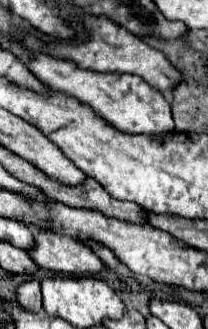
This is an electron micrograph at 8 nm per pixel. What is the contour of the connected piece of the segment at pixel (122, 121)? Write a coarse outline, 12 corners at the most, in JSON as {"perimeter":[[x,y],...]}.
{"perimeter":[[38,53],[28,69],[128,135],[174,131],[170,103],[138,75]]}

